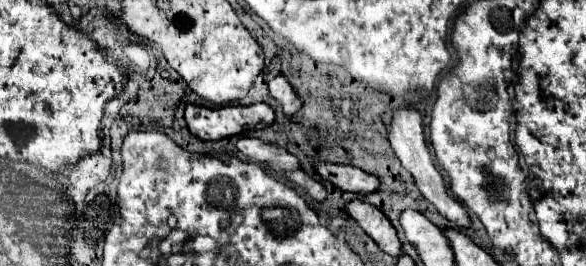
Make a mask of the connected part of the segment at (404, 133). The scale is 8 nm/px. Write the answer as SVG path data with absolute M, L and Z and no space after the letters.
M399 106L393 110L393 120L391 120L391 130L389 130L389 142L397 154L397 158L401 160L401 164L411 172L411 176L415 178L415 184L419 188L419 192L437 208L437 212L447 218L449 222L453 222L459 230L465 230L471 226L471 218L469 214L465 212L465 208L447 194L447 188L443 184L443 176L441 172L435 168L433 164L433 158L431 158L431 152L425 144L425 138L423 138L423 126L421 126L421 114L411 108L411 106Z

